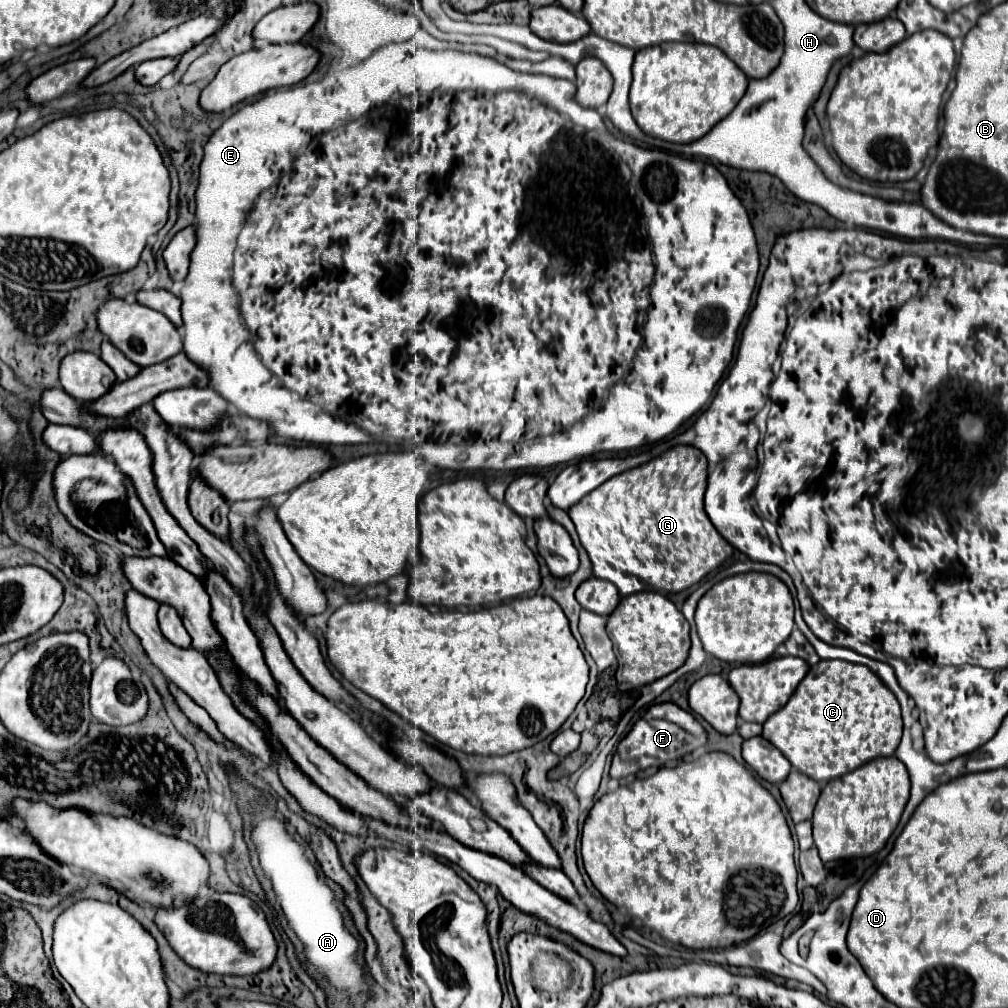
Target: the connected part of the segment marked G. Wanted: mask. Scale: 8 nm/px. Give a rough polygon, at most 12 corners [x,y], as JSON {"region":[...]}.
{"region":[[677,445],[569,509],[621,597],[677,593],[733,553]]}

